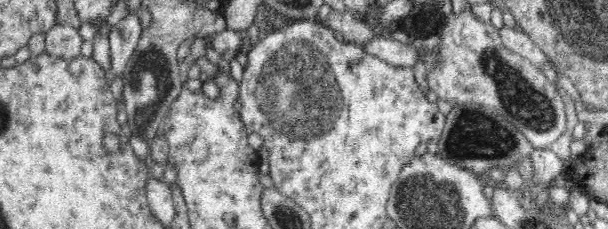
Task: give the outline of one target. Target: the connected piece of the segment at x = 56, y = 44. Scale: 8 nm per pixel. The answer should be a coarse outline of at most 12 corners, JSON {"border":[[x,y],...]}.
{"border":[[53,26],[45,35],[45,51],[70,60],[81,54],[77,28]]}

